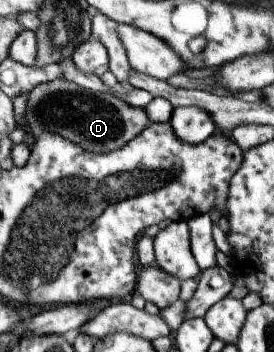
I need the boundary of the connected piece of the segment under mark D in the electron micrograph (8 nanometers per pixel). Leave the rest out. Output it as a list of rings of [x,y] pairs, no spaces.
[[[63,78],[32,88],[26,94],[23,118],[35,139],[44,133],[51,133],[75,143],[92,155],[102,155],[121,148],[149,124],[142,108],[132,107],[107,93],[83,90]]]

